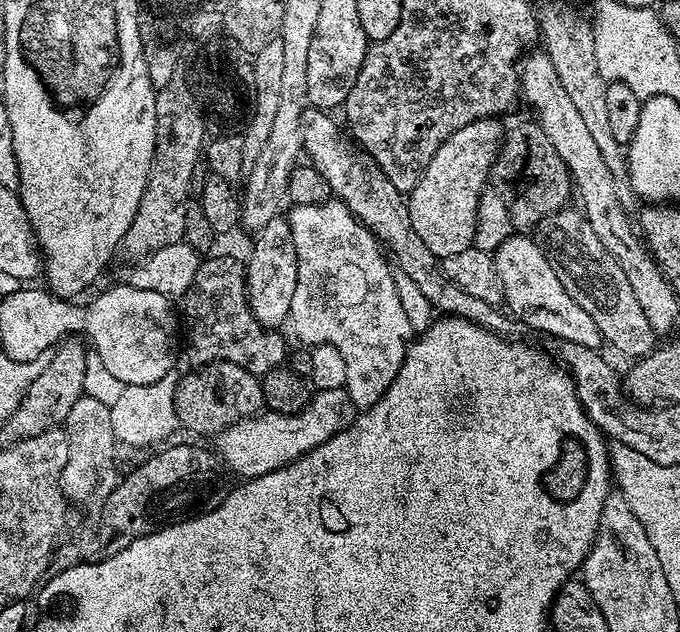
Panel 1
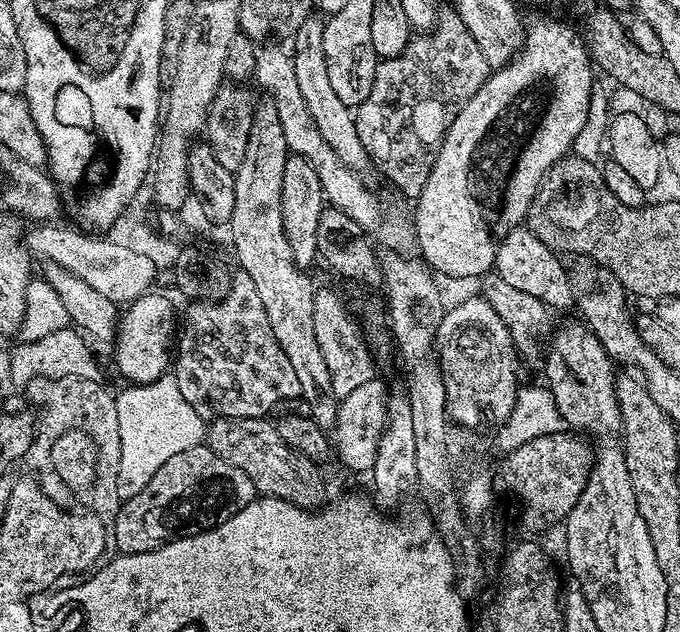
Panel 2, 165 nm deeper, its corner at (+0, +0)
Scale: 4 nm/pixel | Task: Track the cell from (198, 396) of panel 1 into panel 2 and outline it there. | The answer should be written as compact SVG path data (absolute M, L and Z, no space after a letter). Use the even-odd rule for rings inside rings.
M268 418L213 419L206 428L207 451L218 454L220 460L230 462L230 466L238 466L246 478L255 486L257 493L274 498L282 498L299 508L316 510L325 503L324 480L320 477L321 469L310 458L298 454L286 442L278 438L275 423Z

